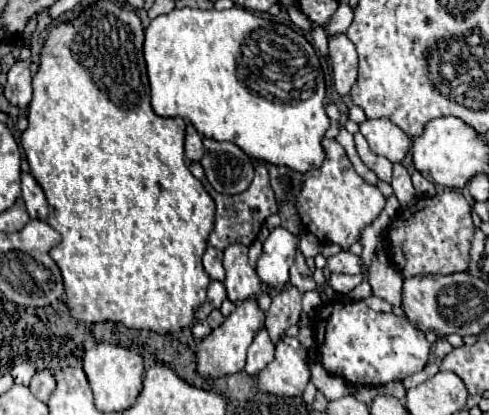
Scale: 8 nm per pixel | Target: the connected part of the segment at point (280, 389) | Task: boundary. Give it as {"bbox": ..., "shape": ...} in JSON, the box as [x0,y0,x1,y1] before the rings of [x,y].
{"bbox":[257,337,309,397],"shape":[[[283,337],[275,345],[275,359],[257,373],[257,389],[279,397],[299,397],[309,383],[307,351],[295,337]]]}

